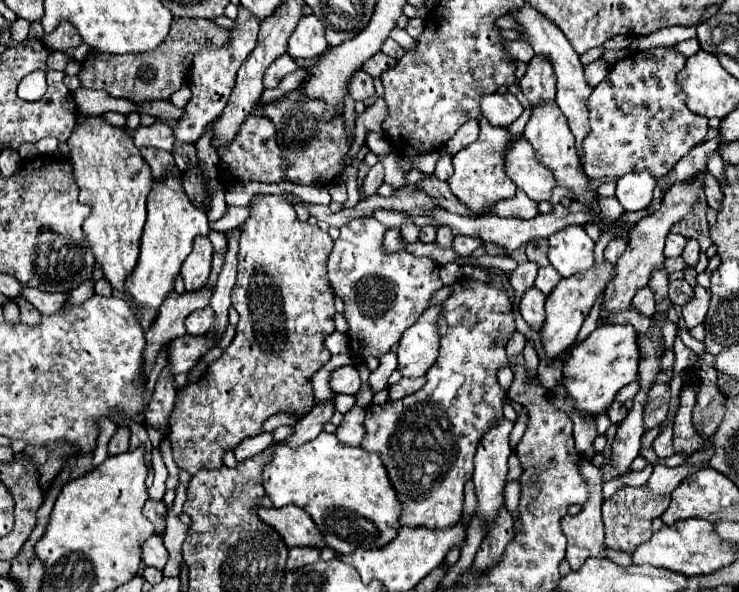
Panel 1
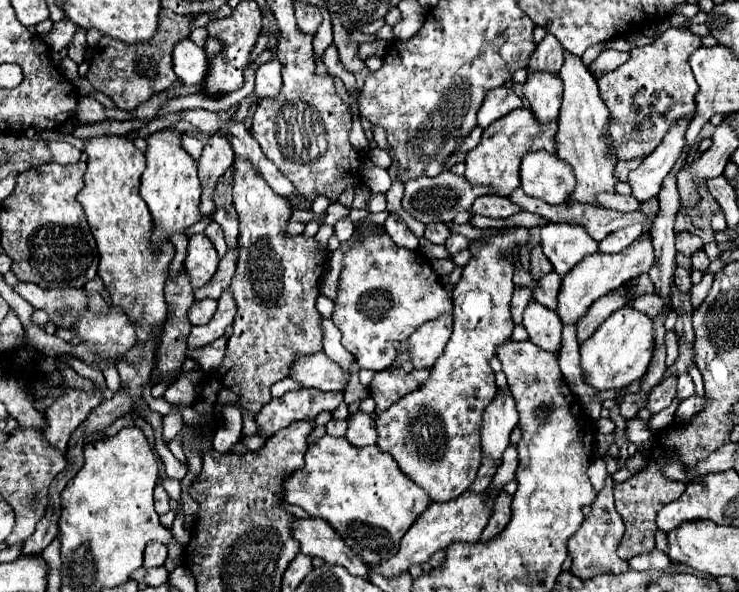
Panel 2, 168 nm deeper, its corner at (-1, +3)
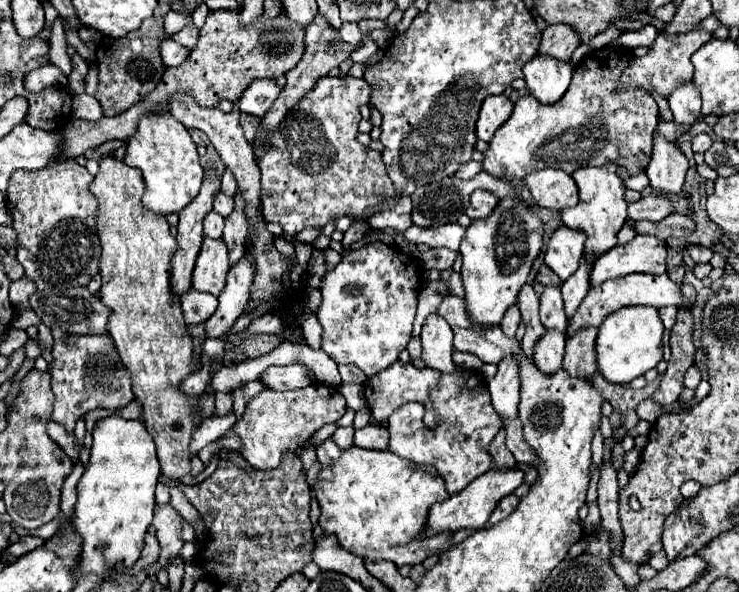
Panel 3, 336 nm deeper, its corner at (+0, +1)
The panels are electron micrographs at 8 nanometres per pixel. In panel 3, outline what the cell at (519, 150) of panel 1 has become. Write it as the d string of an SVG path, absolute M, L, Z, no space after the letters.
M547 167L543 171L529 173L525 177L525 183L539 207L561 211L561 209L577 205L579 201L577 185L573 177L561 169Z

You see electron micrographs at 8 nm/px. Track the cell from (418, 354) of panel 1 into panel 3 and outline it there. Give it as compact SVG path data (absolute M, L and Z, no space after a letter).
M431 313L421 331L421 341L423 341L423 359L427 367L437 369L441 373L453 373L455 363L451 361L453 355L453 331L449 329L449 323L437 315Z

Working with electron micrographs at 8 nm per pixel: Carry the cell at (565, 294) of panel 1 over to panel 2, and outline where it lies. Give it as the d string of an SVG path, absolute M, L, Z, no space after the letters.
M642 239L642 241L634 241L628 249L610 255L610 253L594 253L590 257L584 257L576 267L572 267L572 271L562 279L562 287L558 293L558 307L556 313L562 321L562 325L576 325L578 319L582 319L582 315L586 315L586 311L590 309L590 305L600 299L602 295L610 293L612 289L622 287L626 281L636 279L642 273L648 273L648 269L654 263L654 249L652 249L652 241L650 239Z

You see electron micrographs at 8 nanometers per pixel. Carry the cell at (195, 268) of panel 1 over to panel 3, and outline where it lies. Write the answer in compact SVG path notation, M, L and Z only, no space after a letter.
M205 237L199 251L195 271L193 271L193 289L201 293L219 295L225 287L225 277L229 271L229 257L225 241Z

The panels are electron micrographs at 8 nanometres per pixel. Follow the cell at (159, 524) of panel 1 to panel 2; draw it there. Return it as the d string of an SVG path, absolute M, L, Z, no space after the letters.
M158 483L156 485L156 489L154 489L154 507L156 507L156 511L158 511L158 515L164 515L164 513L168 513L168 493L162 489L162 485Z

